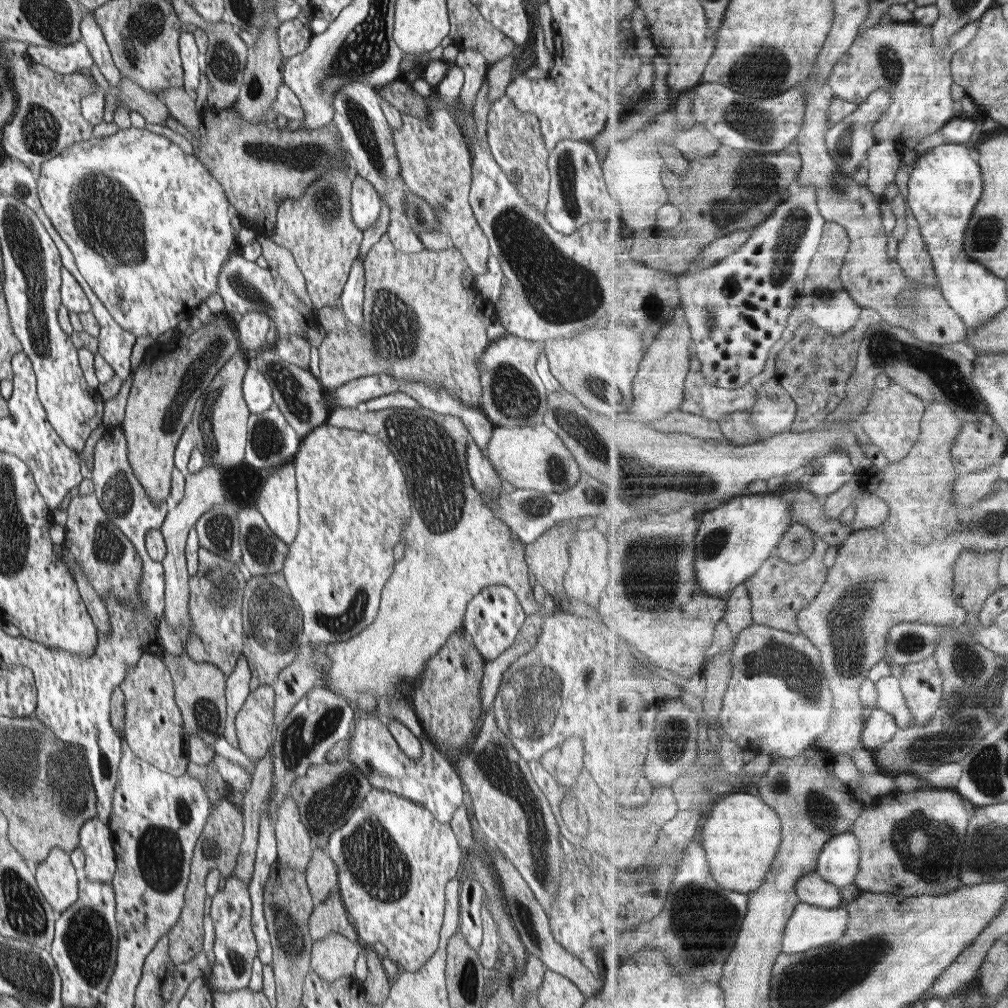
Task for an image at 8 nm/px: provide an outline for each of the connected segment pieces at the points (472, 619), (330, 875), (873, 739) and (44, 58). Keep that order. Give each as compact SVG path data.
M490 585L483 588L466 607L462 628L474 646L486 660L498 658L512 646L527 614L518 602L517 594L504 585Z
M319 847L313 848L305 878L315 902L324 902L334 890L337 890L338 874L336 866L326 850Z
M877 706L867 722L864 731L863 744L871 751L880 750L887 742L894 740L900 732L901 726L897 723L896 717L887 710Z
M82 39L56 48L29 45L27 51L35 63L63 75L76 73L80 68L93 69L94 66L87 44Z

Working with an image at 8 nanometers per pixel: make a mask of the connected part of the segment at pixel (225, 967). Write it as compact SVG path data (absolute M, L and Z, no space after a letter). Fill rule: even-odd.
M232 875L224 878L219 891L208 899L207 914L213 920L213 962L211 979L208 981L212 992L240 990L249 985L253 960L258 956L254 931L251 927L251 898L248 885Z

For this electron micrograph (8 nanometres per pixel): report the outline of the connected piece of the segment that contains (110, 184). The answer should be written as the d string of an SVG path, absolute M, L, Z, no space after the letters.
M129 127L124 130L120 129L108 137L91 137L90 140L72 144L64 152L43 164L37 185L38 196L40 196L40 202L44 206L44 212L52 220L52 224L58 230L58 234L62 236L62 240L70 246L82 276L108 309L114 321L134 337L150 336L158 343L160 336L166 331L180 332L192 318L192 312L202 302L205 302L208 296L217 292L218 275L222 265L237 247L235 234L232 225L230 225L232 207L224 192L224 187L211 175L195 154L185 154L182 149L178 148L178 145L146 128Z

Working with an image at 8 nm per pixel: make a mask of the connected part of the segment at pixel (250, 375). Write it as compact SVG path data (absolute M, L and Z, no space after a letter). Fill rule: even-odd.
M250 361L243 379L243 398L252 414L260 414L274 404L271 387L264 377Z

